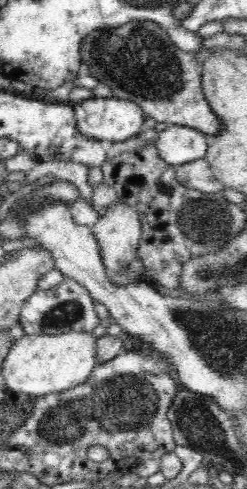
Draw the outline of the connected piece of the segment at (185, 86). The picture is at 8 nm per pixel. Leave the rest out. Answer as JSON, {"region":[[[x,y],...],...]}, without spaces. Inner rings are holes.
{"region":[[[132,20],[116,28],[100,28],[88,34],[80,48],[80,62],[86,76],[90,79],[97,78],[100,83],[106,84],[118,99],[135,102],[142,108],[145,116],[157,122],[165,122],[168,126],[186,126],[213,137],[220,134],[222,124],[205,99],[203,87],[199,85],[202,76],[195,59],[197,53],[180,50],[172,42],[167,30],[155,21]]]}

